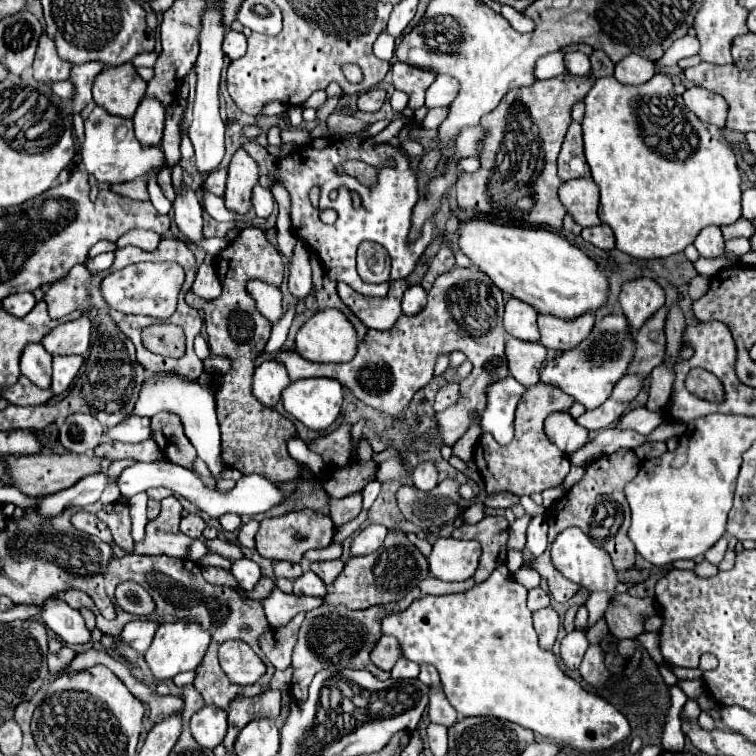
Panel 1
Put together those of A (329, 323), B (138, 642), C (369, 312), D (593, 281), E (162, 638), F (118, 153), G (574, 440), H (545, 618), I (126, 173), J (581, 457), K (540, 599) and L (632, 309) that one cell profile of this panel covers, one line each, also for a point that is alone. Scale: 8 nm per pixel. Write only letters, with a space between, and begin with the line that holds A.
A
B
C
D
E
F I
G
H
J
K
L

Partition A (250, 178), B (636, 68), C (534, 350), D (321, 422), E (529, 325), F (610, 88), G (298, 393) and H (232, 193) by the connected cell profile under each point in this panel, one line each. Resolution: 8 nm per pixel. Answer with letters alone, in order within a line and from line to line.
A H
B
C
D G
E
F

